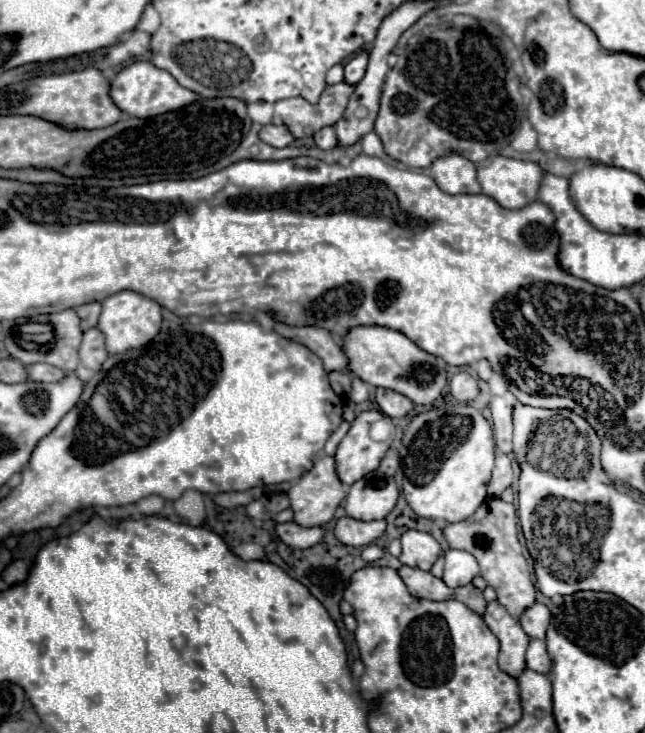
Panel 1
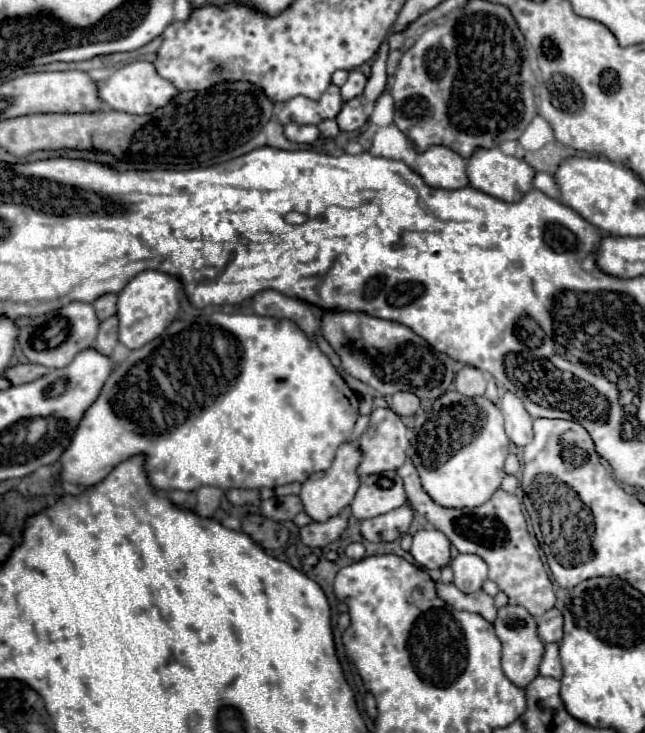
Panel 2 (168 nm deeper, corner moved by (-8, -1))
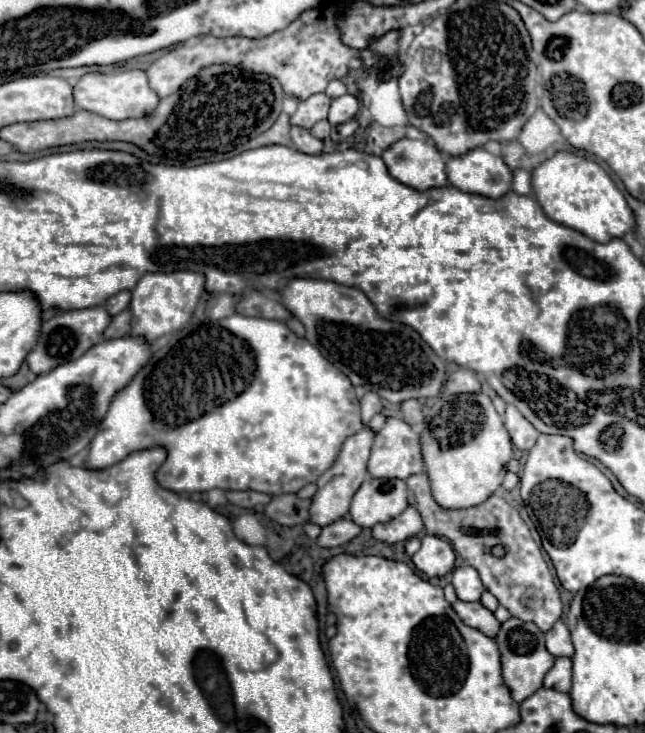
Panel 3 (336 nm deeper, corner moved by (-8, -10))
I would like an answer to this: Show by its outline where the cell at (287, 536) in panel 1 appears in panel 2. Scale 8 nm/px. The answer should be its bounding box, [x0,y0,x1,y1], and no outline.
[300,516,348,548]

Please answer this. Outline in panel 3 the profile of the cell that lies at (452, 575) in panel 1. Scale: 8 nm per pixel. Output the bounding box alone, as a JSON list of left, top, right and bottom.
[452,565,484,601]

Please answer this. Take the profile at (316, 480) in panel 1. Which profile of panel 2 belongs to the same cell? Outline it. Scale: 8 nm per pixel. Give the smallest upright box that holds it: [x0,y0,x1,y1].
[300,442,362,522]

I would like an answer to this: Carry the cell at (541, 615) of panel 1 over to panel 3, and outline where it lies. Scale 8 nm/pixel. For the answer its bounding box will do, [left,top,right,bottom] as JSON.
[546,619,574,657]

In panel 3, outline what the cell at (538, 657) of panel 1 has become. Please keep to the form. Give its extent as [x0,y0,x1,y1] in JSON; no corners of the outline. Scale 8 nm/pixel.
[544,657,572,693]

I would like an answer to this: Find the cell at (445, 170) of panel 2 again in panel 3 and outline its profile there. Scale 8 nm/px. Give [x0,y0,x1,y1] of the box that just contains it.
[382,137,450,191]

